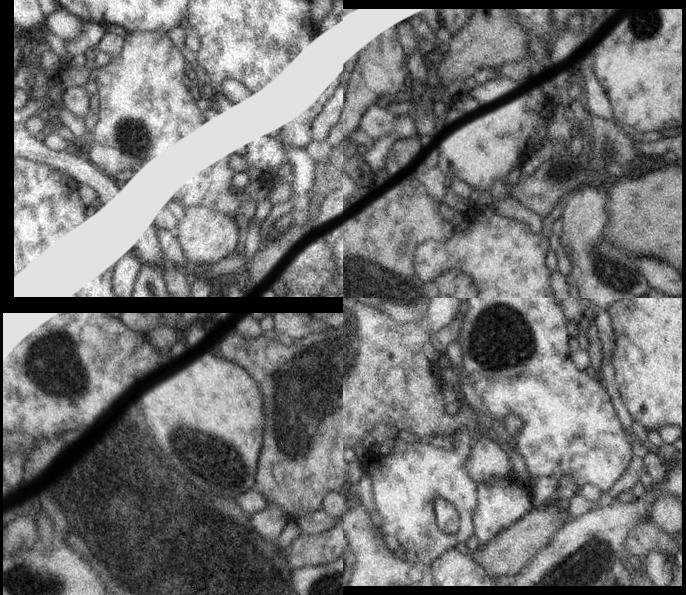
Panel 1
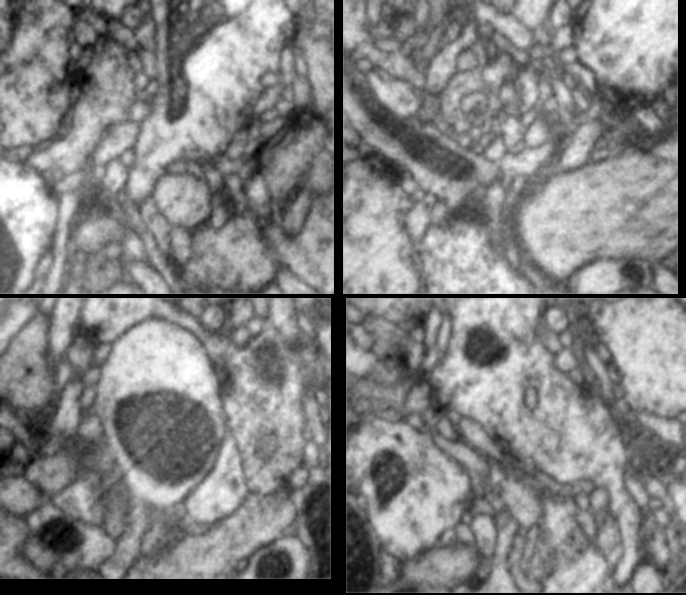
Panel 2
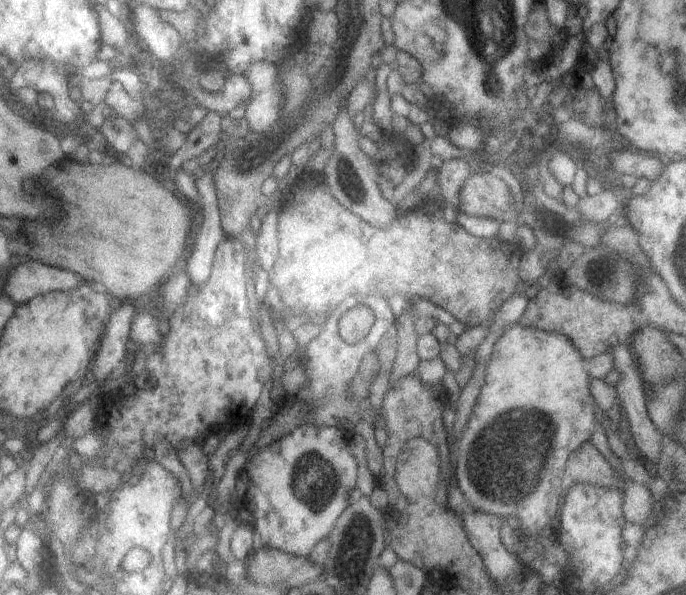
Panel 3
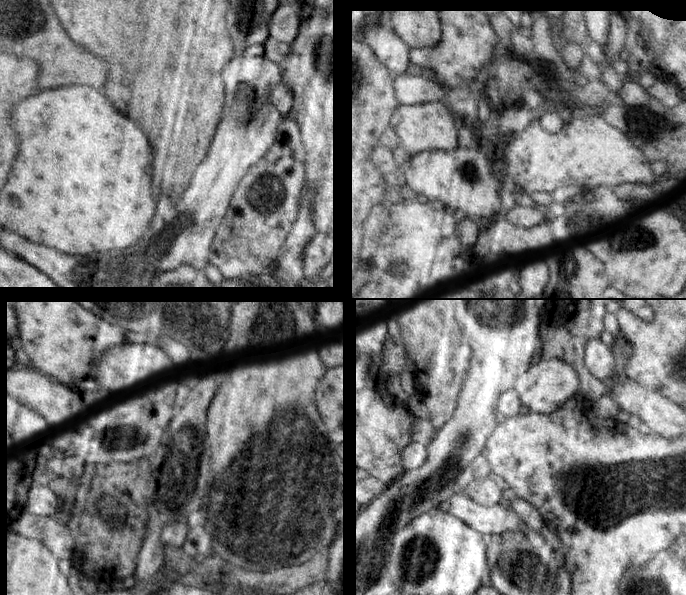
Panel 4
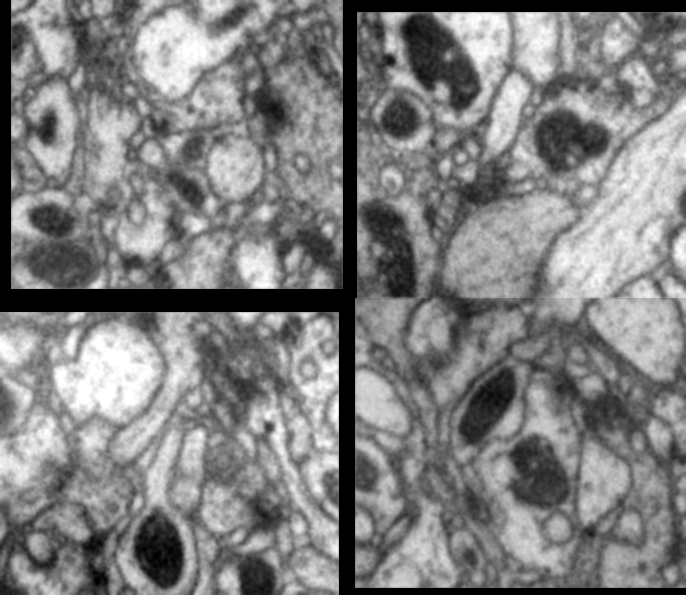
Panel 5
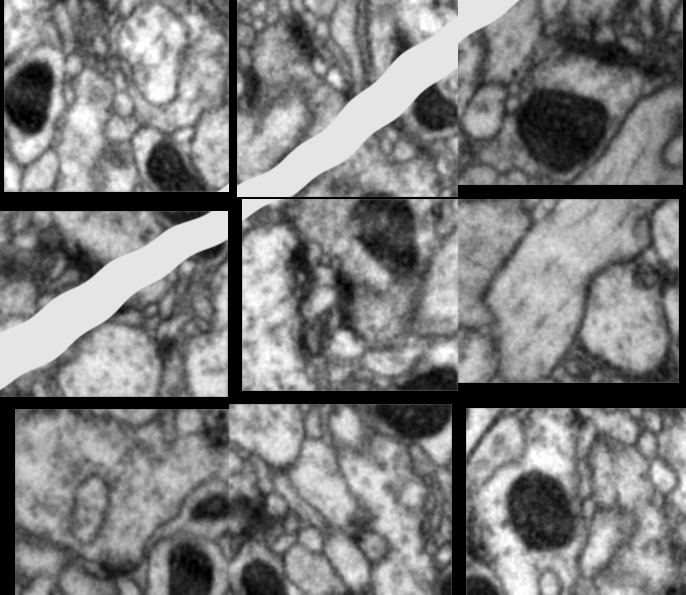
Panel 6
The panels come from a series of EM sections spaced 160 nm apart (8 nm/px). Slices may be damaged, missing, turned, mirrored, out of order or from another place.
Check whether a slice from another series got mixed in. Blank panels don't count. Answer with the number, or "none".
4

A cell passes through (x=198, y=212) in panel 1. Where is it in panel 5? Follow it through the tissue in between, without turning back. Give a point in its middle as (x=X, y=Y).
(x=238, y=166)

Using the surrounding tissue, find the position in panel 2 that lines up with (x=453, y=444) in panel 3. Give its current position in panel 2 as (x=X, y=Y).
(x=219, y=427)

